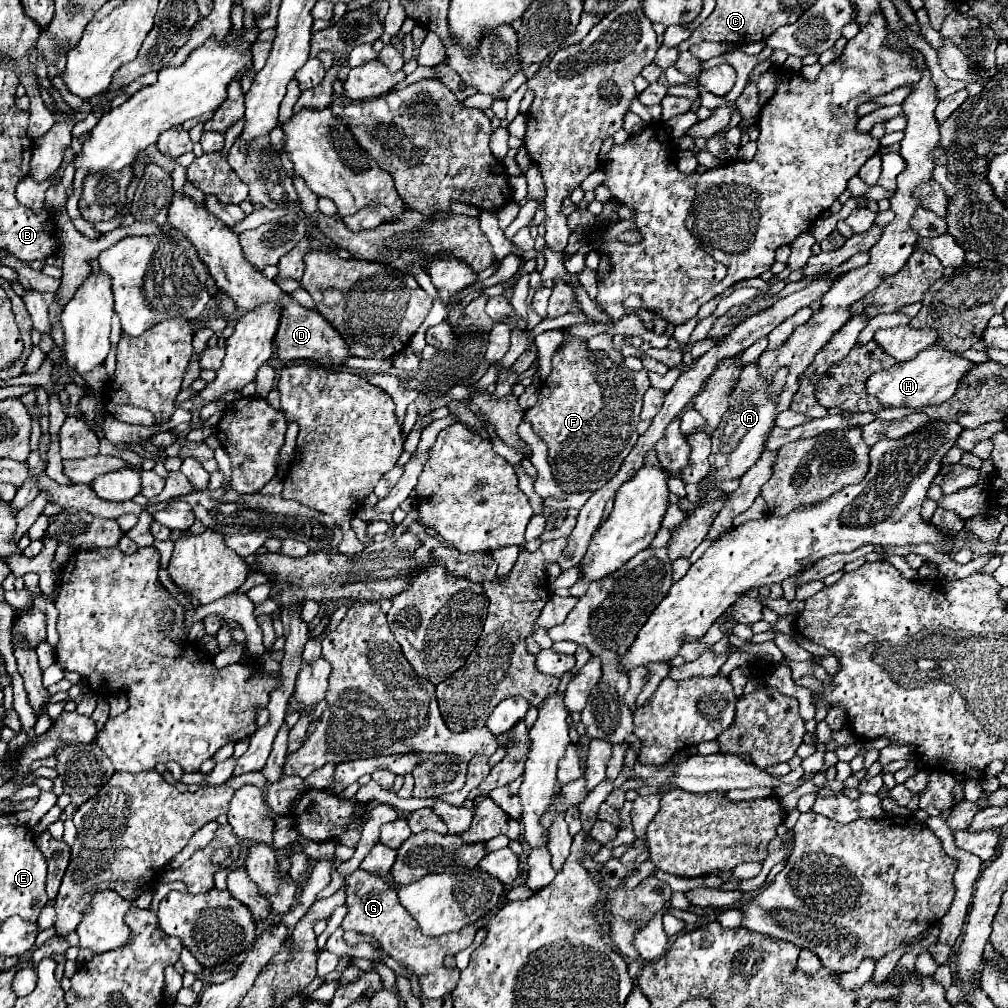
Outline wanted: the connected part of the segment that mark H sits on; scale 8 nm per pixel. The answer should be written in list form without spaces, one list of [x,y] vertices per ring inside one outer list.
[[[932,344],[930,348],[922,350],[918,358],[902,364],[894,364],[888,370],[874,372],[866,382],[866,392],[870,396],[876,396],[882,404],[882,408],[908,408],[916,410],[922,406],[934,406],[942,404],[944,400],[952,398],[956,392],[956,386],[962,382],[962,376],[972,368],[974,364],[954,356],[950,350]]]

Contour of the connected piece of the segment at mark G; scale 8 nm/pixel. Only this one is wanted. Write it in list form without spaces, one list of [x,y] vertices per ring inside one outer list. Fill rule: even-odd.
[[[360,868],[346,878],[346,904],[350,906],[348,916],[342,922],[344,930],[350,930],[350,926],[354,926],[356,932],[360,934],[370,934],[374,936],[374,940],[402,966],[406,966],[420,982],[420,990],[424,998],[442,998],[446,994],[450,994],[456,984],[458,984],[458,976],[460,972],[456,968],[446,968],[444,966],[444,958],[448,954],[456,954],[464,948],[468,948],[474,942],[478,924],[470,924],[458,932],[450,932],[450,934],[442,934],[442,936],[424,936],[418,928],[418,922],[410,916],[410,912],[406,912],[406,908],[400,904],[398,894],[394,888],[390,888],[390,884],[386,884],[382,878],[372,876]]]

